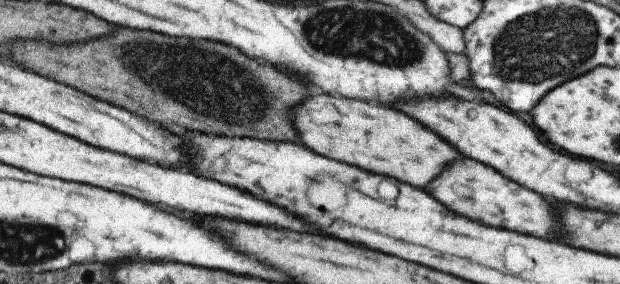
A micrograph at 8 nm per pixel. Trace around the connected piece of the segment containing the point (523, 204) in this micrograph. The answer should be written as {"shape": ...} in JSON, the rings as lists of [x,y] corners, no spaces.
{"shape":[[[456,160],[456,164],[448,164],[448,168],[444,168],[444,172],[440,172],[440,176],[436,176],[436,180],[432,180],[428,184],[428,194],[440,202],[442,206],[450,208],[450,212],[456,212],[458,216],[464,216],[468,220],[486,224],[486,226],[494,226],[494,228],[508,228],[512,232],[520,232],[520,234],[528,234],[528,236],[538,236],[538,238],[548,238],[552,240],[556,236],[556,232],[552,232],[554,228],[554,216],[552,210],[548,206],[546,200],[542,200],[538,194],[506,180],[504,176],[500,176],[498,172],[494,172],[488,166],[476,164],[474,160]]]}

